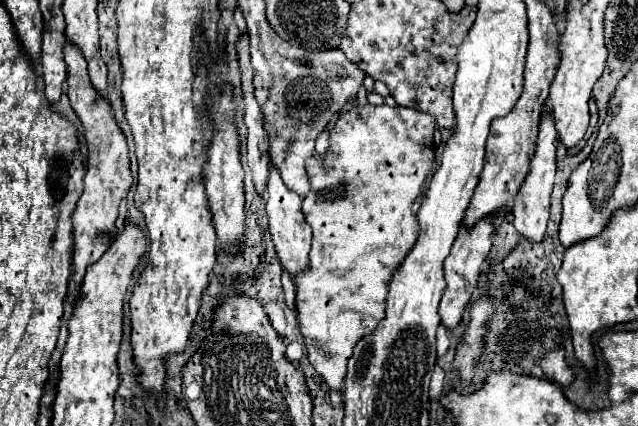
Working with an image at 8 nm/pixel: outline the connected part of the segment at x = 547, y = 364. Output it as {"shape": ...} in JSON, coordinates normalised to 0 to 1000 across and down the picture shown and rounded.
{"shape":[[[884,819],[859,824],[850,843],[850,866],[859,880],[859,890],[871,899],[893,899],[893,866],[890,852],[884,847]]]}

